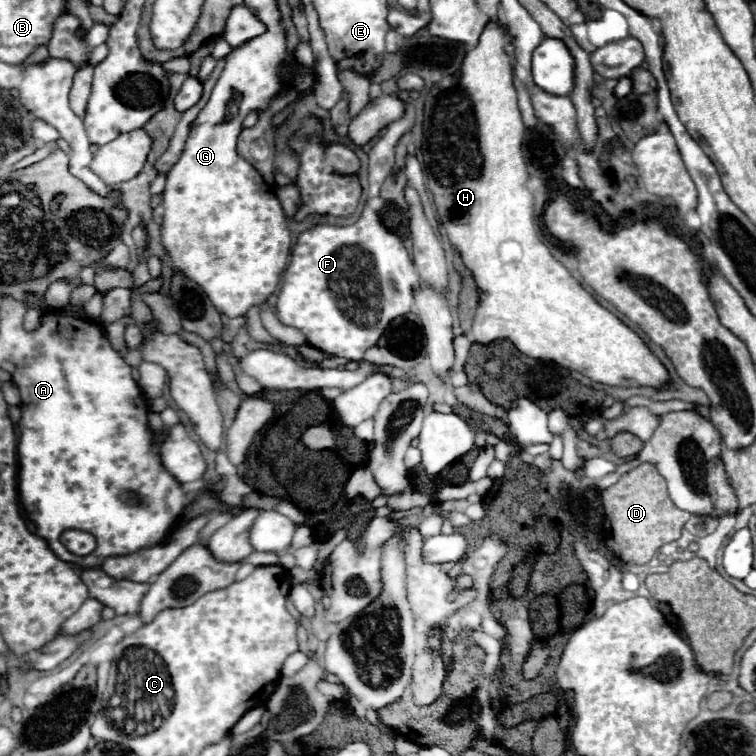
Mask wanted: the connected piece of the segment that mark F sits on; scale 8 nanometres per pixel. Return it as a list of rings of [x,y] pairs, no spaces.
[[[366,208],[360,220],[352,226],[320,224],[298,236],[278,296],[278,320],[302,330],[312,346],[358,362],[364,352],[382,338],[390,320],[412,312],[412,294],[418,288],[422,288],[420,276],[400,236],[384,228],[378,214]]]

